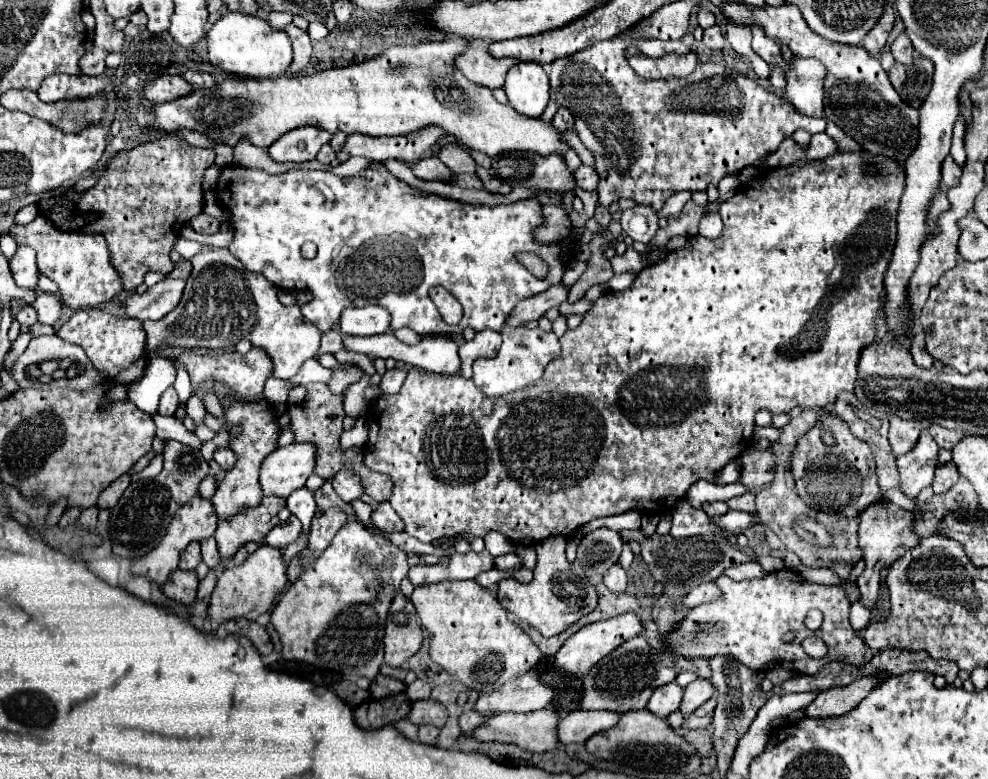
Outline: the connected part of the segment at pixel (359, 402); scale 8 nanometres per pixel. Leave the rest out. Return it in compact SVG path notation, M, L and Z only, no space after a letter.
M364 374L360 382L348 386L346 392L344 392L344 396L346 396L346 414L352 416L352 418L360 418L362 408L368 404L368 402L364 400L364 388L368 386L368 380L370 380L370 376Z

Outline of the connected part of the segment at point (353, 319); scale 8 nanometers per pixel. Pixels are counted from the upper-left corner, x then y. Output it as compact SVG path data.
M380 306L346 308L340 316L340 330L346 336L374 336L388 332L388 328L390 328L388 310Z

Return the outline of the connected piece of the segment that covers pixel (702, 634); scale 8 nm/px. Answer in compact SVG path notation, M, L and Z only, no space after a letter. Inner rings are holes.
M790 568L772 572L766 578L742 582L720 576L716 584L720 586L722 594L708 604L692 608L680 622L680 626L666 636L664 646L660 648L662 652L704 658L716 654L732 654L738 662L746 664L752 670L770 670L772 666L776 666L786 670L802 670L804 674L816 674L824 664L832 660L848 662L854 666L862 664L866 644L850 626L850 600L842 588L810 584ZM810 608L820 608L824 614L824 622L816 632L804 626L804 618ZM790 630L796 632L796 640L786 644L782 642L782 636ZM808 636L820 636L824 640L824 644L828 646L828 654L824 658L810 658L802 650L802 640Z

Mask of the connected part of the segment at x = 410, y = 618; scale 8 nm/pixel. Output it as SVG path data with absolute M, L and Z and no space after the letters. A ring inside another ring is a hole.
M398 592L392 600L386 636L384 636L384 662L390 666L402 666L422 646L422 630L416 624L416 610L408 596Z

